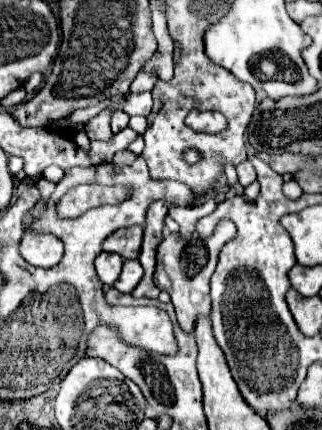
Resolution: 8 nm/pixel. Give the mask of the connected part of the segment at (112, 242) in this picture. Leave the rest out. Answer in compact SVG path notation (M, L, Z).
M142 226L134 228L120 228L118 232L112 232L104 240L104 252L116 252L124 260L126 258L138 258L140 254L140 242L142 242Z

